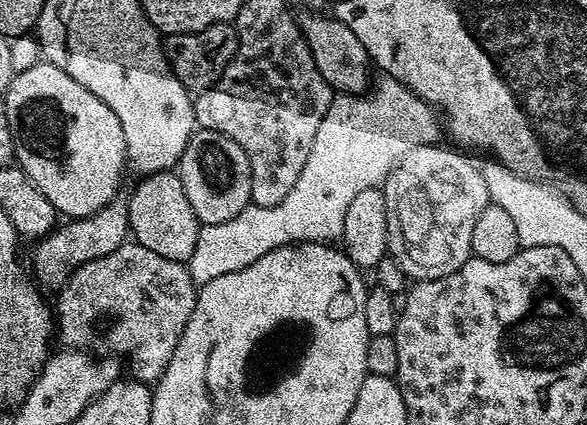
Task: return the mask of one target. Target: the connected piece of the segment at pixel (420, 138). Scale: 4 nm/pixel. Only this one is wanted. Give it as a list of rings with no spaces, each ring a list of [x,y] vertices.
[[[384,76],[381,79],[376,91],[374,86],[371,92],[363,94],[340,92],[333,97],[322,124],[318,124],[318,136],[314,136],[314,148],[310,148],[306,168],[302,168],[302,176],[298,176],[298,181],[294,183],[294,188],[290,188],[290,193],[286,195],[286,200],[282,200],[282,204],[273,206],[249,204],[238,213],[236,219],[213,226],[201,225],[193,255],[186,263],[195,282],[203,284],[226,272],[238,272],[254,264],[254,260],[266,256],[266,252],[274,252],[274,248],[295,246],[298,242],[332,244],[343,239],[346,211],[350,209],[350,204],[356,199],[358,192],[377,189],[388,179],[388,174],[396,167],[398,160],[406,156],[406,152],[419,146],[435,146],[441,141],[442,122],[431,103],[420,98],[413,90],[409,90],[397,78]]]

